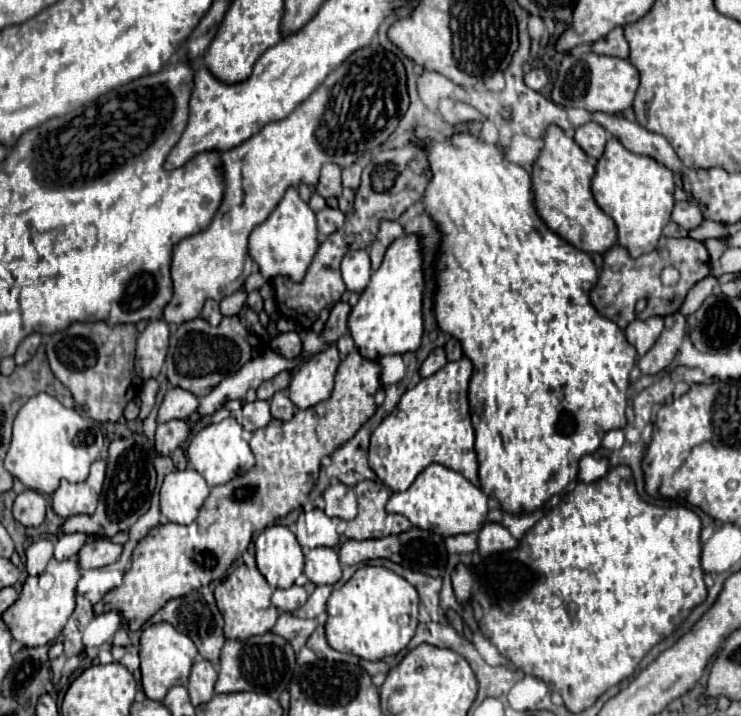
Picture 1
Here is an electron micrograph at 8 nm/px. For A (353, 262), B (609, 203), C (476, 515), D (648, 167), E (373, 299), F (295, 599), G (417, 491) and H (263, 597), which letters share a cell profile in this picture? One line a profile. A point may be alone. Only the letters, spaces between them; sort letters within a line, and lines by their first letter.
A
B D
C G
E
F
H

